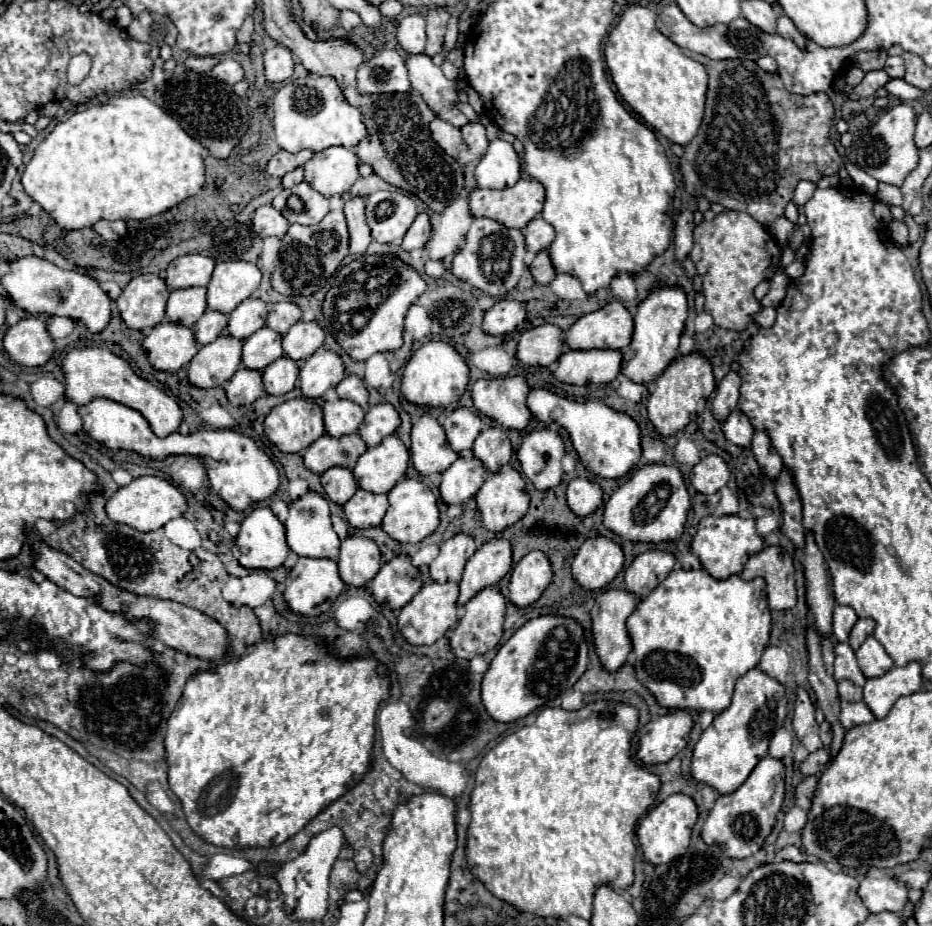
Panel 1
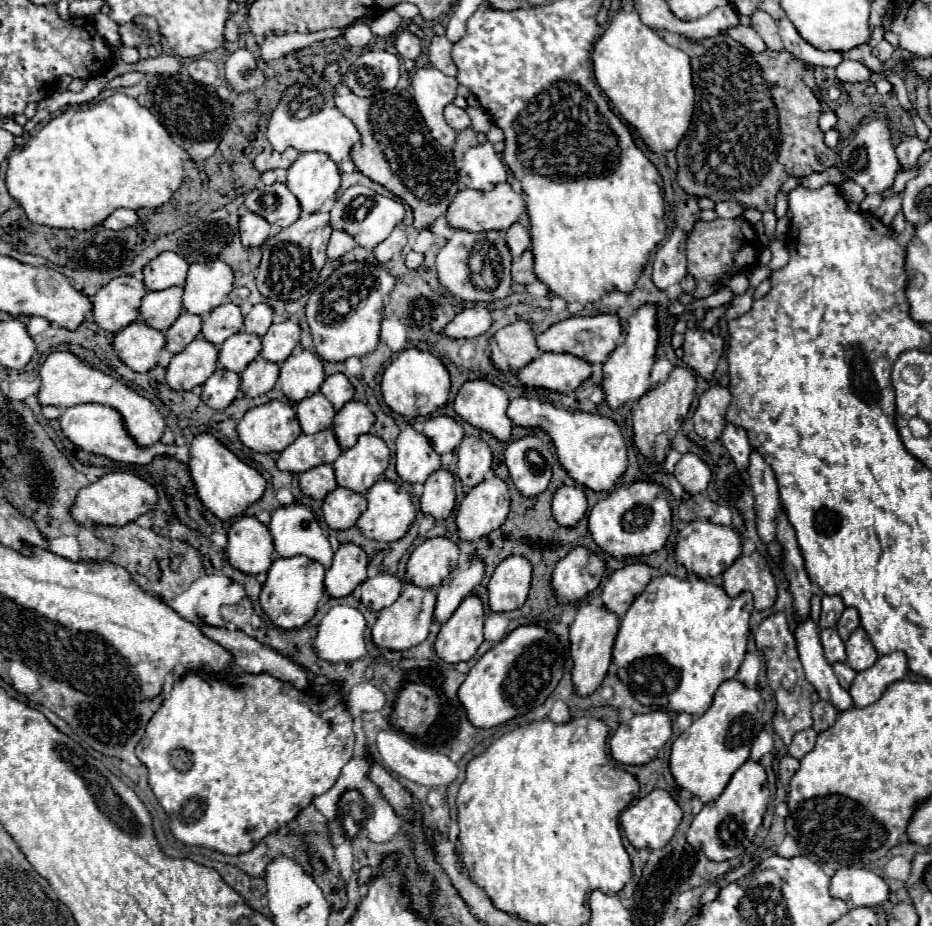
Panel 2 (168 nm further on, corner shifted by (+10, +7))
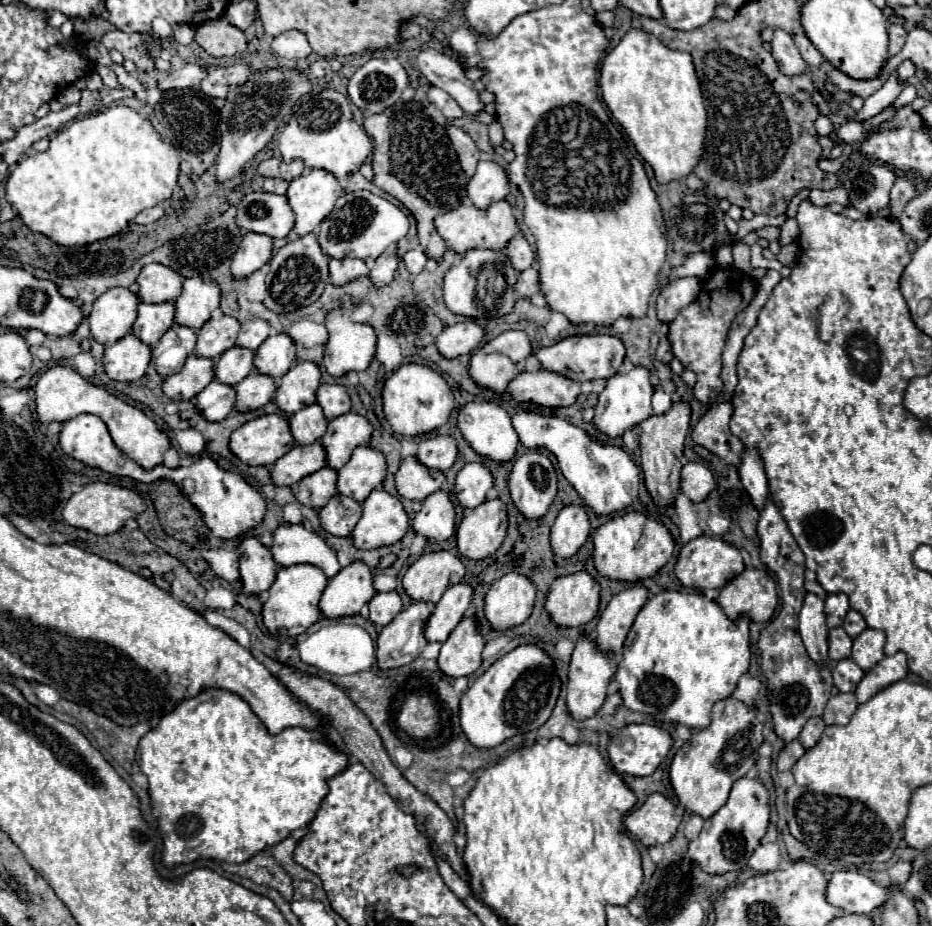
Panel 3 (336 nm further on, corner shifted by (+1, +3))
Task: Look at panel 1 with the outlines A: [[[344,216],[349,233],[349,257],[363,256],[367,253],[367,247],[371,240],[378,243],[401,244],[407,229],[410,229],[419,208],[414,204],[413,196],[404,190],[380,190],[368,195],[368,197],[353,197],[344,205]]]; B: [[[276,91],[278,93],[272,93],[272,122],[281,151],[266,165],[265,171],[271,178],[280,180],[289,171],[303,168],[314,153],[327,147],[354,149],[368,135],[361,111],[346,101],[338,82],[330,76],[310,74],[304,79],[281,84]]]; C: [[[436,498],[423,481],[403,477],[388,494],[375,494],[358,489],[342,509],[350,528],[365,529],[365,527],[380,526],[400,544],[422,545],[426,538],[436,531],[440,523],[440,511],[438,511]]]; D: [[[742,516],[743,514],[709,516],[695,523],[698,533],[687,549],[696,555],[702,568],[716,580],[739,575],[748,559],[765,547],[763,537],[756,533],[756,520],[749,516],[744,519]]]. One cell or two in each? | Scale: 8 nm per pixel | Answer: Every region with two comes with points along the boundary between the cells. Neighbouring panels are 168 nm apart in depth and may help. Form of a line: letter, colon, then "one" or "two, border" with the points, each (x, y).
A: two, border (365, 198), (365, 221), (371, 239)
B: two, border (281, 150), (296, 152), (309, 149), (313, 153)
C: two, border (387, 494), (388, 506), (381, 518), (380, 525)
D: one

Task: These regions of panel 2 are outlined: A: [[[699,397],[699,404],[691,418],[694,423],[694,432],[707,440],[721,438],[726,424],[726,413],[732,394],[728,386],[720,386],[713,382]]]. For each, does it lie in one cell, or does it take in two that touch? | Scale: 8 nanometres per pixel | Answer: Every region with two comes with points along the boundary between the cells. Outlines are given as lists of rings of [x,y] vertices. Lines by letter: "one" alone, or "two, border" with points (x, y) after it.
A: one

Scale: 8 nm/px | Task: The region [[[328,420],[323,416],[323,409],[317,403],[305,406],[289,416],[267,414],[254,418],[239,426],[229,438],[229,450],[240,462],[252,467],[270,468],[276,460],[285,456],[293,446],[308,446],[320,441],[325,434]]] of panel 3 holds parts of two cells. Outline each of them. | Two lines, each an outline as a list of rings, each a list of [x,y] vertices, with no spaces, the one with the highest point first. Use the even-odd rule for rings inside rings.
[[[317,403],[301,408],[295,414],[287,416],[287,419],[295,444],[301,446],[320,441],[328,423],[323,416],[323,409]]]
[[[267,414],[239,426],[229,438],[229,450],[240,462],[270,468],[296,446],[287,416]]]

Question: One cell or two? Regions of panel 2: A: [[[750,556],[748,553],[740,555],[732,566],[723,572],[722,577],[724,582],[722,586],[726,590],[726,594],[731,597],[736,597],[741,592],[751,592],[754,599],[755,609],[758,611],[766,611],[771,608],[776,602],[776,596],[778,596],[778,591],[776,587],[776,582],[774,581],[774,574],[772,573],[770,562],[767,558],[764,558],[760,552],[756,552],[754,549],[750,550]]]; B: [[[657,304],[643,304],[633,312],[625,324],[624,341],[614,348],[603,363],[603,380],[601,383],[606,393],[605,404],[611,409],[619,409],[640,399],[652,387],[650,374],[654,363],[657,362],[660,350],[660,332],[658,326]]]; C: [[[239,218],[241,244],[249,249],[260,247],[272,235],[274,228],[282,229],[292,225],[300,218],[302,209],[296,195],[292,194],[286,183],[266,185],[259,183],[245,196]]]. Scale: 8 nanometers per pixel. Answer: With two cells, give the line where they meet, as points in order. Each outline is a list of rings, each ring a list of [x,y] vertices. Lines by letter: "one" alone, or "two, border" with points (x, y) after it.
A: one
B: one
C: two, border (243, 208), (259, 213), (274, 227)

